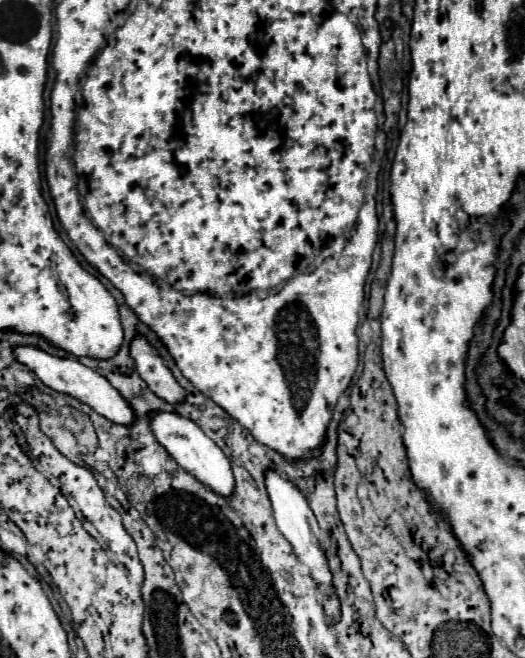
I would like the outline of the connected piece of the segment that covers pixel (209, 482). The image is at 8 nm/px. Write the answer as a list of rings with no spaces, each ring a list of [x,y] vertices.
[[[152,412],[150,414],[150,428],[152,428],[156,440],[168,450],[168,454],[186,472],[190,472],[196,480],[200,480],[202,484],[206,484],[208,488],[212,488],[220,496],[230,496],[232,494],[234,476],[232,476],[232,468],[230,468],[228,458],[216,446],[216,442],[202,432],[202,428],[194,420],[188,420],[180,414],[176,414],[176,412]]]

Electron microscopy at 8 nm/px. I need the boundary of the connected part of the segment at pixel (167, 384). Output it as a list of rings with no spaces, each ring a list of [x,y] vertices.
[[[136,340],[136,344],[130,344],[130,348],[140,348],[140,360],[136,362],[136,368],[140,368],[142,380],[152,388],[156,396],[160,396],[166,402],[182,402],[184,400],[184,388],[176,382],[170,368],[164,364],[164,360],[154,352],[152,344],[144,344],[142,340]]]

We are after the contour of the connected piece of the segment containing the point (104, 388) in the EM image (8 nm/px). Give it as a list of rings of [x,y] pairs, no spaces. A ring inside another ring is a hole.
[[[20,344],[14,348],[14,354],[16,354],[16,360],[22,362],[24,366],[28,366],[48,388],[56,390],[56,392],[62,392],[62,394],[68,394],[72,398],[78,398],[80,402],[88,404],[90,408],[94,408],[98,414],[106,416],[108,420],[116,422],[116,424],[130,424],[134,420],[134,414],[132,414],[132,408],[130,404],[120,396],[120,392],[116,388],[112,388],[112,384],[100,376],[98,372],[90,370],[88,366],[80,364],[78,360],[70,360],[70,358],[58,358],[58,356],[52,356],[44,350],[40,350],[38,346],[30,346],[30,344]]]

